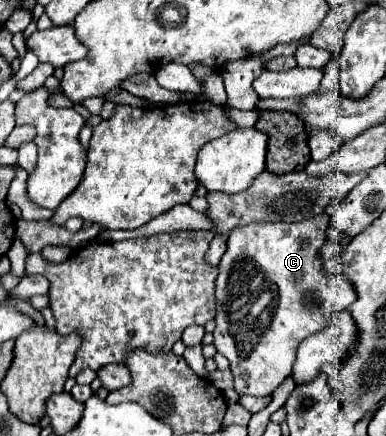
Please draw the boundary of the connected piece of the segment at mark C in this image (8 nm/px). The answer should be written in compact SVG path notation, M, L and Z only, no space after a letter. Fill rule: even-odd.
M322 213L322 215L314 215L314 217L310 217L306 221L298 221L298 223L270 223L268 221L268 223L250 223L250 225L232 229L232 233L228 237L228 251L220 259L220 273L218 273L218 279L216 279L218 315L216 315L216 329L214 329L214 347L218 349L218 353L222 353L230 361L230 371L234 375L234 389L236 389L238 395L256 395L256 397L270 395L290 375L294 359L296 359L296 347L306 337L322 331L328 325L328 321L332 319L334 313L342 311L342 309L348 309L348 305L356 301L356 291L354 291L352 283L348 283L342 275L324 275L322 273L322 263L324 261L318 259L318 251L320 251L324 239L328 237L326 235L328 225L330 225L330 219L328 219L326 213Z

